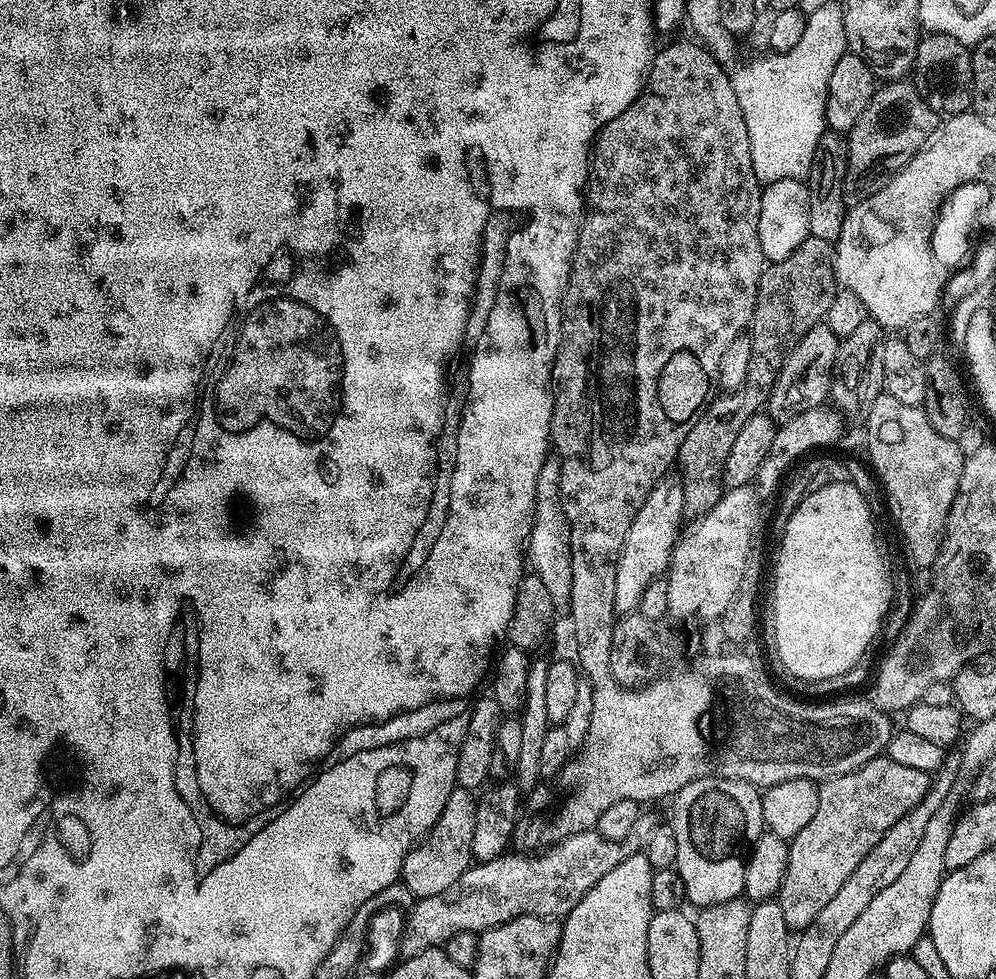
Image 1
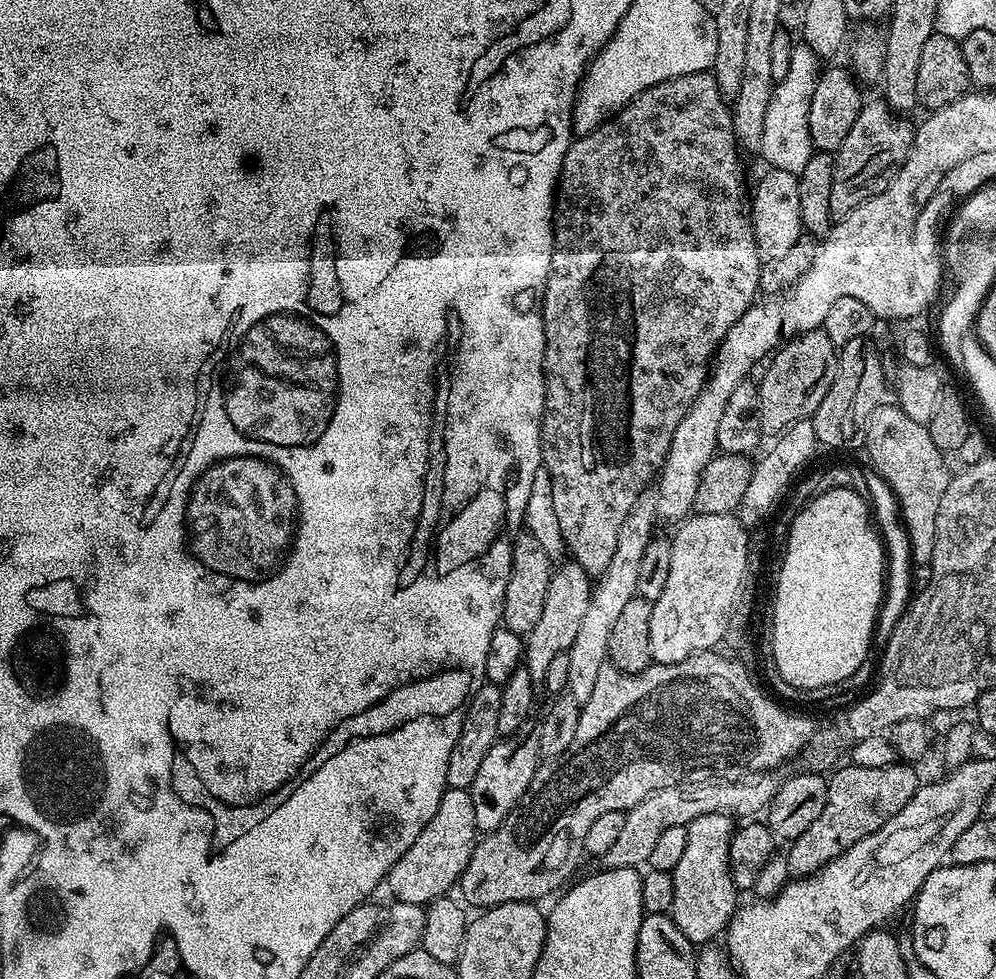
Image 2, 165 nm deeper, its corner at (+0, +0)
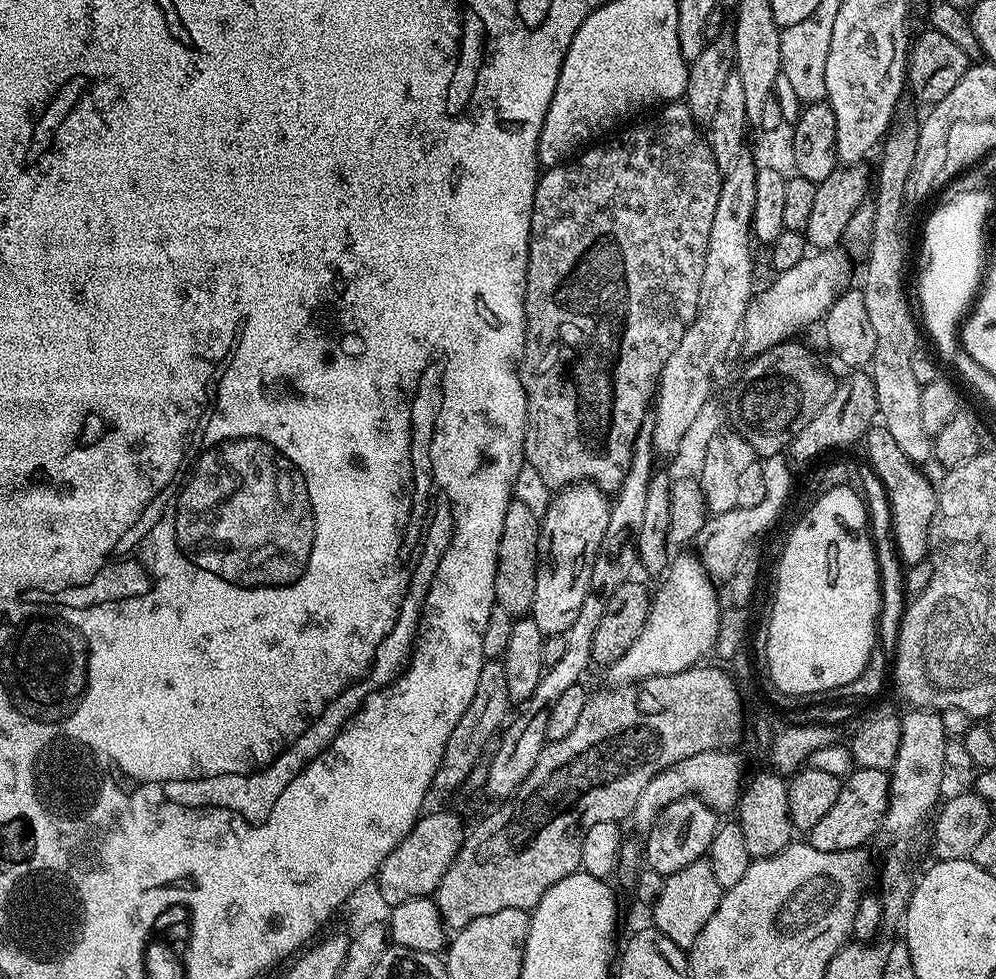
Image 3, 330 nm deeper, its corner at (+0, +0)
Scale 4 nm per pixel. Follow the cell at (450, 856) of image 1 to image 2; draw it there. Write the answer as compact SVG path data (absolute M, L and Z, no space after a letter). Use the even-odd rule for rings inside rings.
M445 788L442 802L438 802L438 814L426 822L422 834L414 838L414 846L410 846L410 850L406 850L406 854L402 854L402 858L398 858L395 866L388 871L386 888L393 892L396 900L425 906L439 896L449 895L466 870L477 839L471 791L467 788Z

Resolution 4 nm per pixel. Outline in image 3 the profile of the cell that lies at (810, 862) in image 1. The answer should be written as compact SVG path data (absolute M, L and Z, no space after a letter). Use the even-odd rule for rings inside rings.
M856 768L843 777L834 807L807 833L807 843L823 852L845 852L851 848L864 848L867 840L881 831L884 815L888 809L890 794L889 773L869 768Z

